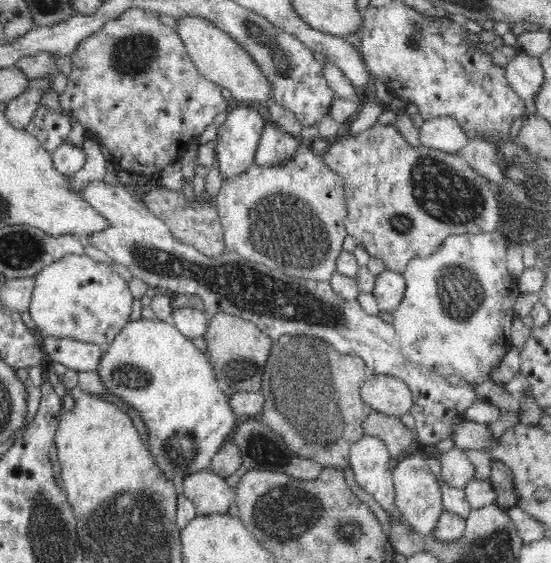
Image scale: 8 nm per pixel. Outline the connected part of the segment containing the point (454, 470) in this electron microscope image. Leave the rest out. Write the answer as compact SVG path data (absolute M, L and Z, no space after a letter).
M454 447L441 455L443 481L449 487L464 490L470 481L475 480L476 467L470 463L466 451Z

